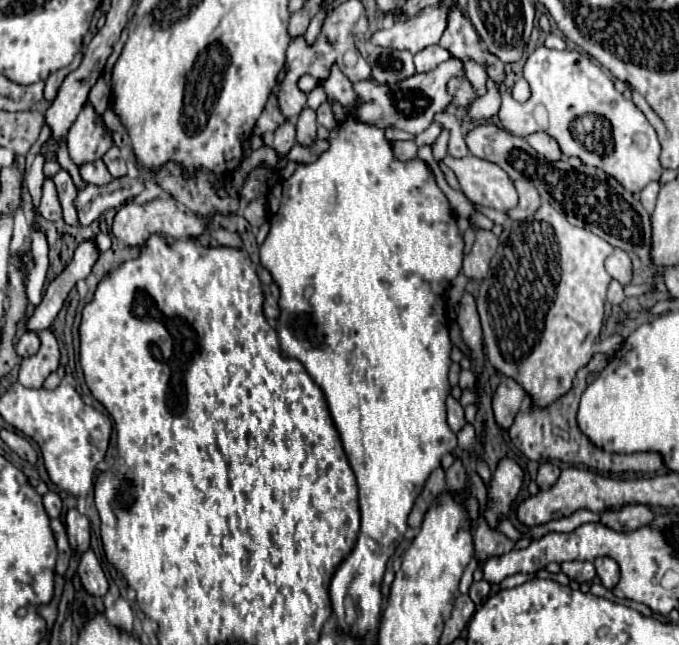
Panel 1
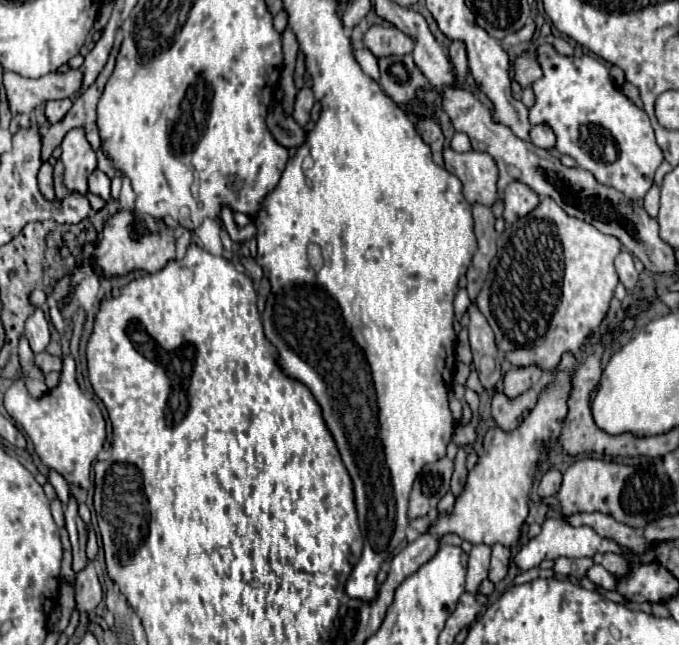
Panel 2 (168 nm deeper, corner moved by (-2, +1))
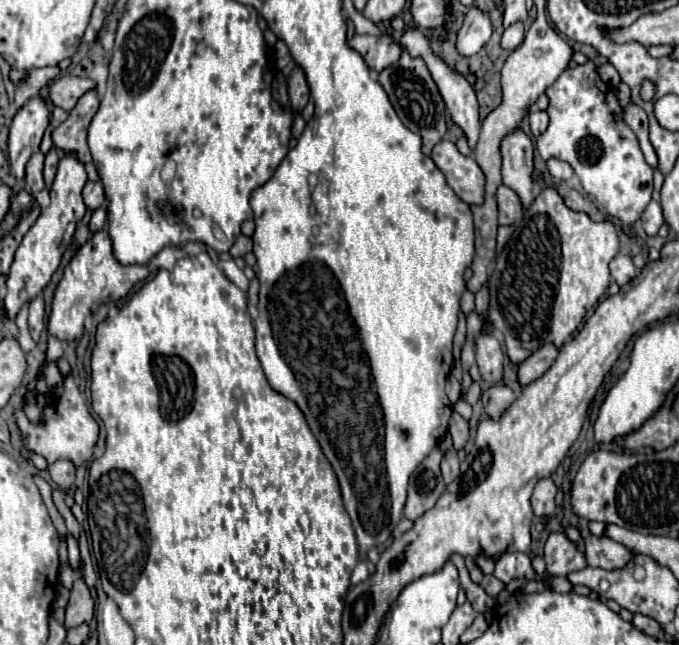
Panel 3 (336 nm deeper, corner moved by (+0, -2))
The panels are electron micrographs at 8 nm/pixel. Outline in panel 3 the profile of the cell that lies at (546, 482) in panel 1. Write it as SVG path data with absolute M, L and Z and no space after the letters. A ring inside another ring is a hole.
M551 478L537 482L533 496L531 496L533 514L537 518L545 518L545 516L551 516L555 512L555 494L557 494L557 486L553 484Z

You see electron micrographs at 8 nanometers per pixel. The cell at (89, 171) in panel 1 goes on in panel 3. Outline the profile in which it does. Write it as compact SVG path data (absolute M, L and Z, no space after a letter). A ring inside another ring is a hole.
M87 182L83 188L83 202L89 210L99 208L105 202L105 194L103 194L103 186L101 182Z

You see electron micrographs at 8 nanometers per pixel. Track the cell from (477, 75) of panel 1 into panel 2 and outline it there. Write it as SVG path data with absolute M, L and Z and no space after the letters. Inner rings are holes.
M541 43L537 47L537 63L543 75L531 85L535 93L535 103L529 109L531 125L549 125L557 135L555 149L559 153L571 155L579 167L595 173L595 177L599 177L599 181L603 181L605 185L627 193L627 197L631 197L633 201L643 199L653 185L657 167L663 163L663 151L655 141L655 133L647 113L623 95L623 91L611 81L609 69L595 57L565 57L557 53L551 43ZM589 123L599 125L613 135L617 143L615 163L597 161L583 149L579 141L579 127Z

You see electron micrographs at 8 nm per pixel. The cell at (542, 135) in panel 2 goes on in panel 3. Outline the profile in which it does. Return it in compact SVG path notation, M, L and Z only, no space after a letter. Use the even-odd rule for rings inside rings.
M537 110L529 114L529 122L531 122L531 132L533 136L539 136L541 132L545 132L547 124L549 124L549 116L545 110Z

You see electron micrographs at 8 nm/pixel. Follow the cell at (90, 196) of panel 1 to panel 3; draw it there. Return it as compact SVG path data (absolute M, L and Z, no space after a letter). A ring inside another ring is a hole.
M35 96L35 98L27 100L25 106L21 106L17 110L15 118L13 118L13 124L11 124L11 130L9 130L9 164L11 164L11 170L9 172L15 178L15 184L13 184L15 196L11 200L11 212L7 214L7 218L3 220L1 226L13 228L15 226L15 214L21 212L21 206L25 206L27 212L33 206L33 198L31 198L29 190L25 188L25 180L23 180L23 176L25 176L25 164L27 164L29 156L39 150L39 144L41 144L41 138L43 138L43 132L45 132L47 126L49 126L49 110L47 110L45 100L41 96Z

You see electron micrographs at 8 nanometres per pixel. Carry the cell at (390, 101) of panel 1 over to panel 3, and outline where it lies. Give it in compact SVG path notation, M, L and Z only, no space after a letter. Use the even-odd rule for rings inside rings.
M471 6L465 14L465 22L457 32L457 50L463 56L477 54L491 38L491 18L487 12Z

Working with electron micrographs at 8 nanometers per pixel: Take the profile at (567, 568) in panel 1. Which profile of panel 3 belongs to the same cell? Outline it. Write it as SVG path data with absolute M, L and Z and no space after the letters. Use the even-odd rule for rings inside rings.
M559 530L551 532L545 540L545 564L551 576L567 576L569 572L585 568L587 560L579 546Z

